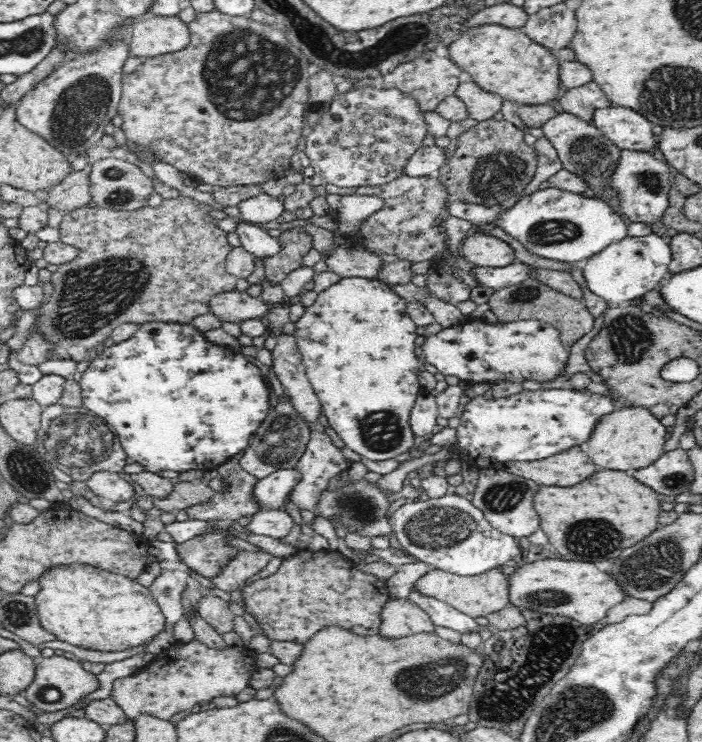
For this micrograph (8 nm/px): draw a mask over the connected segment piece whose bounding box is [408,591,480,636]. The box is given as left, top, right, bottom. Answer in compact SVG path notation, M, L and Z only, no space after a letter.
M411 591L408 600L425 610L435 626L451 628L459 632L461 636L466 633L479 633L480 631L480 625L471 616L442 601L420 595L416 591Z

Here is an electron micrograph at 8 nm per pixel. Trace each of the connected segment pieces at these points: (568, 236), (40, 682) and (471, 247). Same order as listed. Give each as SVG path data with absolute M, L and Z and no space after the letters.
M552 187L532 192L503 212L500 204L486 208L451 197L446 200L444 210L449 216L470 220L477 226L494 222L495 227L503 228L511 238L521 242L530 252L562 263L590 259L610 244L628 237L626 233L628 220L613 205L608 205L606 201L600 199Z
M53 655L43 658L42 662L35 666L34 680L20 694L40 712L54 712L76 704L82 696L94 692L98 684L97 676L85 670L74 659Z
M487 233L465 237L459 252L465 260L478 267L506 267L516 262L514 249L502 239Z

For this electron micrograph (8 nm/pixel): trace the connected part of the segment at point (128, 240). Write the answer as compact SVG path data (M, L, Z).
M180 195L179 198L164 199L161 206L155 209L146 205L133 211L113 211L98 206L86 206L69 212L61 212L62 215L64 214L64 222L70 224L70 228L66 228L66 230L74 230L74 232L70 232L70 234L76 234L74 240L70 240L70 242L72 242L72 246L78 249L78 257L71 262L58 265L58 270L52 274L50 283L54 287L54 290L52 290L50 298L46 300L46 304L43 305L43 308L40 309L40 312L37 314L35 326L32 330L32 334L43 336L45 342L51 345L50 352L46 354L48 355L48 360L74 360L77 363L81 360L88 361L96 356L101 347L104 346L104 340L111 338L111 333L114 331L114 328L117 328L120 324L143 324L153 321L191 324L194 318L198 318L197 316L212 312L210 311L210 300L212 300L214 296L224 292L235 291L238 278L231 276L226 271L225 266L226 258L229 256L229 252L233 246L226 241L227 232L214 225L215 220L208 215L210 208L210 205L199 203L196 200Z

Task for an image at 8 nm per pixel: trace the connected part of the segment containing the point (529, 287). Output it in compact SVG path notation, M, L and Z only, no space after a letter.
M532 279L494 291L488 305L500 324L528 319L554 326L561 335L562 345L566 345L566 347L576 344L594 328L594 318L581 299L565 296L549 288L547 284Z

